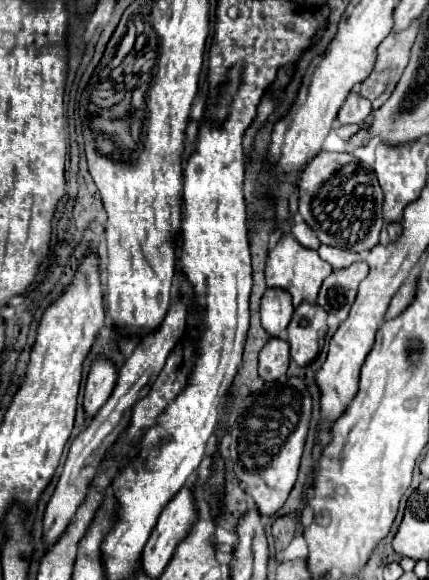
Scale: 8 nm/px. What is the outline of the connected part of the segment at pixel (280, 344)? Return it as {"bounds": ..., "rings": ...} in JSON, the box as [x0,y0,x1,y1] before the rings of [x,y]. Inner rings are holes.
{"bounds":[258,338,290,380],"rings":[[[270,338],[260,350],[258,374],[262,380],[278,380],[286,374],[290,362],[290,346],[282,338]]]}

